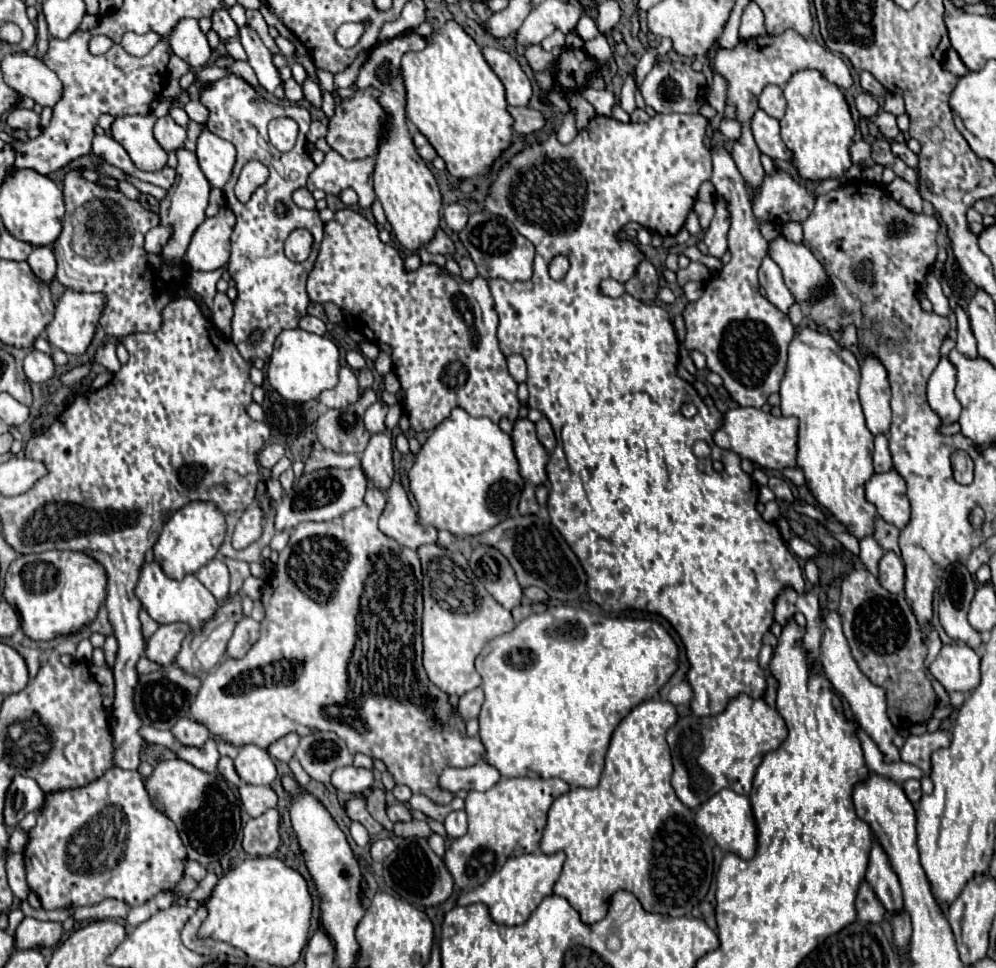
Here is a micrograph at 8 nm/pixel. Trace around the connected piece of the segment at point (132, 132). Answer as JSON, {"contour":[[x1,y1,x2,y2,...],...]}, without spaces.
{"contour":[[170,79,162,91,164,101,148,116,122,116,110,128,112,138,122,144,138,170,162,170,166,166,166,152,152,136,152,126,158,118,166,116,173,103,182,95,177,80]]}

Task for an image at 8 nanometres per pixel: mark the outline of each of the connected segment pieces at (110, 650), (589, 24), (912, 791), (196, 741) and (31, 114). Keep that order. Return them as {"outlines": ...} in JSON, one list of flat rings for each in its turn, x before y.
{"outlines":[[[108,636,102,648,104,648,104,654,106,654,108,666,112,666,114,664,114,658,116,658,116,650,118,650,118,640,114,636]],[[582,16,582,18,580,18,580,22,578,22,578,26,576,26,576,32,578,32,578,36,580,36,584,42,598,36,598,28,596,28,596,24,592,22,592,18,588,18,588,16]],[[906,780,906,782,902,784,902,788,904,788,904,792,906,792,906,796,908,796,908,800,910,800,912,804,918,804,918,802,920,802,922,788,920,788,920,782,918,782,918,780]],[[190,718,178,720,178,724,174,724,172,732,174,732,176,740,184,746,202,746,210,738,210,730,206,728,206,724,190,720]],[[14,108,8,118,6,118,8,126,10,128,24,128,24,130,30,130,30,128,36,128,40,124,40,114,36,114,34,110,24,110,24,108]]]}

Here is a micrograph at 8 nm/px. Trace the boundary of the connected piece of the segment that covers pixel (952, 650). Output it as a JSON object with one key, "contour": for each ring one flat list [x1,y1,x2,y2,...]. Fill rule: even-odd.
{"contour":[[946,644,930,664,930,674,946,690,970,692,980,682,980,656,968,644]]}

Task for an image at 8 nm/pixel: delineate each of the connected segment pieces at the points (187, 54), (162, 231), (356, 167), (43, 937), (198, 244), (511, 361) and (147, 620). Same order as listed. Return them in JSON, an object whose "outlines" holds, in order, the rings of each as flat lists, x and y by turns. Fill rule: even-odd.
{"outlines":[[[184,18,180,20,174,30,166,36,172,52,182,58,186,64,190,64,190,68,198,70,204,68,210,60,210,46,206,36,200,32,198,28,198,20,194,18]],[[156,226,152,228,146,238,144,238,144,250,148,254,158,254,162,250,162,244,166,244,166,240,170,238,170,228,162,228,162,226]],[[330,150,320,166,310,174,306,188,314,192,316,188,324,190,326,194,340,194,340,190,352,188,358,194,358,204,368,208,374,202,374,188,372,188,372,170,374,158,362,160,346,160,336,150]],[[26,916,16,928,16,948,52,948,62,934,60,922,42,922]],[[222,208,216,216,206,218,194,232,186,252,186,260,194,270,218,270,230,258,230,234,236,216,230,208]],[[512,354,508,356,508,370,514,376,514,380,520,384,526,380,526,362,520,354]],[[144,608,140,610,140,622,142,622,142,636,144,636,144,640,148,642,148,638,158,630,160,624,158,624,156,620,152,620,150,614,148,614]]]}

